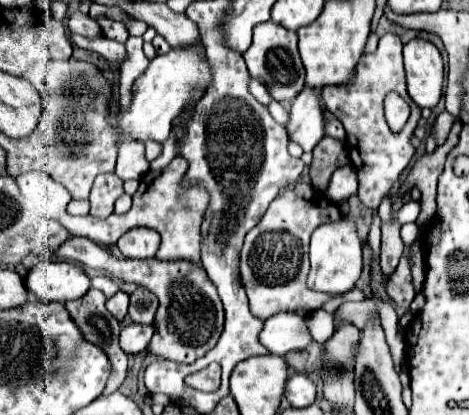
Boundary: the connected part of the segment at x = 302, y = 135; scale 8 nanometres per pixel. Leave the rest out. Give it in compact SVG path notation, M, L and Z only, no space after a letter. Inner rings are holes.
M303 88L299 96L293 100L289 118L289 138L301 144L305 152L311 152L315 144L325 136L325 120L323 106L319 102L319 94L313 88Z

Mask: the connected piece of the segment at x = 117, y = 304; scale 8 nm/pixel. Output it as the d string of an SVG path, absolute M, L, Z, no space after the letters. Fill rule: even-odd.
M117 292L115 296L111 296L107 300L107 310L117 318L123 320L127 314L127 306L129 306L129 296L125 292Z

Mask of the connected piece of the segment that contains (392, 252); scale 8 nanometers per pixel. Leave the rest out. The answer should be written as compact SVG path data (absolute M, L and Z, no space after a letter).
M383 222L381 224L381 270L385 276L391 276L397 268L399 258L403 256L403 240L399 236L399 222Z

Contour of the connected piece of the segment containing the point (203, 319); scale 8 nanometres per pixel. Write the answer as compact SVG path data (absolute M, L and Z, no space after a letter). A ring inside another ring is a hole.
M75 236L61 244L57 256L61 260L79 262L83 266L109 272L113 278L119 278L123 282L135 282L137 286L149 288L159 298L159 310L153 322L155 334L151 338L151 344L147 346L149 354L173 362L191 364L197 358L205 356L205 352L209 352L217 344L223 332L223 306L215 284L211 284L207 272L203 272L199 264L191 264L189 260L115 258L109 254L107 248L99 246L97 242L89 238L75 238Z

